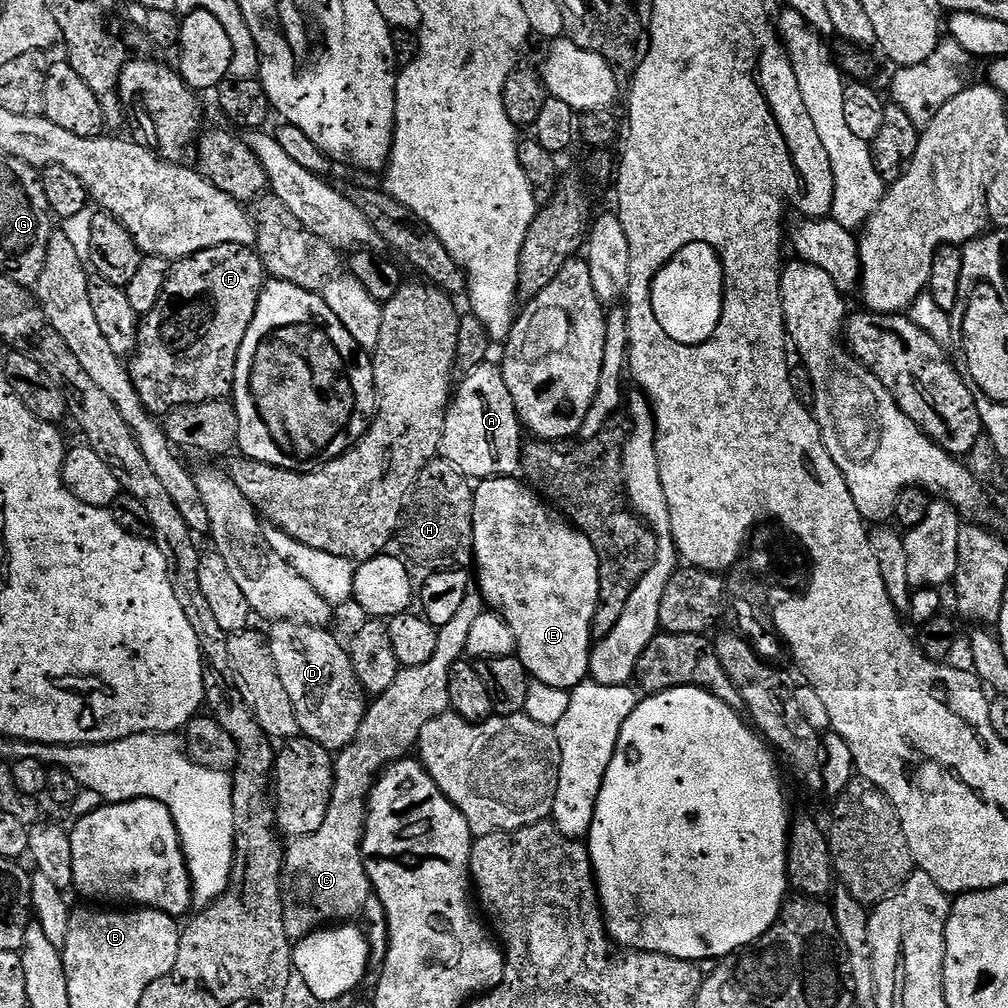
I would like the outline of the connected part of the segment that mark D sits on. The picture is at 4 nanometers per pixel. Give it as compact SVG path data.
M277 620L271 628L272 633L269 631L266 636L268 649L274 658L278 678L282 678L286 694L290 694L294 714L298 714L301 733L307 739L318 742L318 746L322 746L326 751L339 754L342 749L356 740L358 726L362 726L362 718L366 711L366 693L354 674L354 666L352 659L348 657L347 647L343 643L340 645L328 633L327 627L315 628L309 624L299 624L297 620Z

